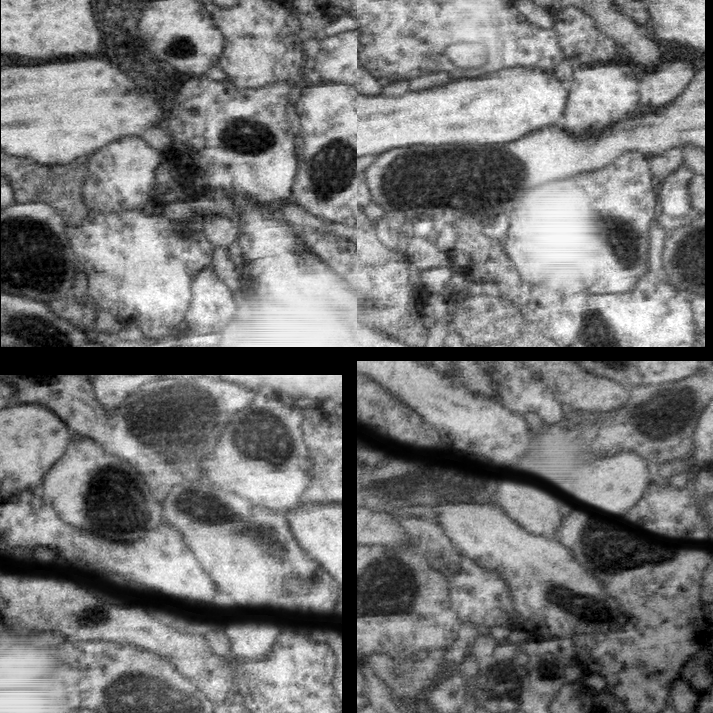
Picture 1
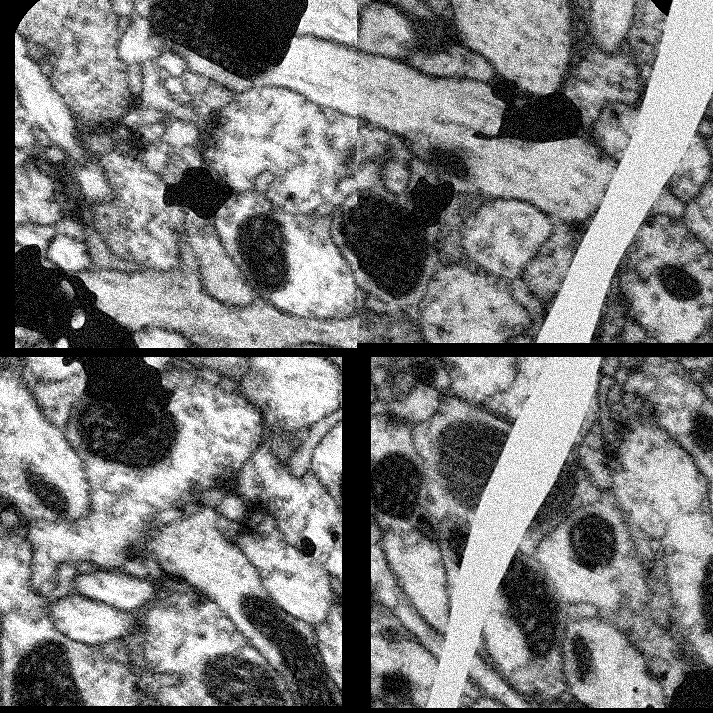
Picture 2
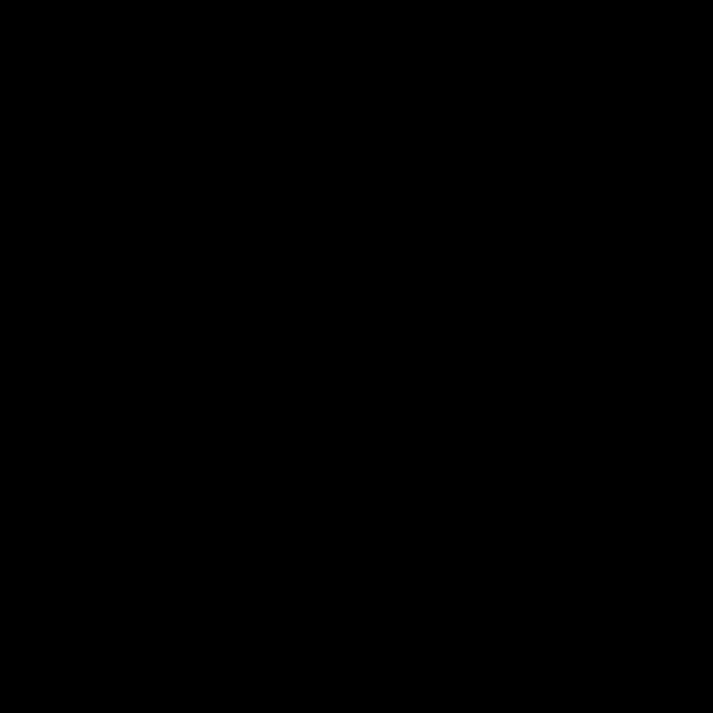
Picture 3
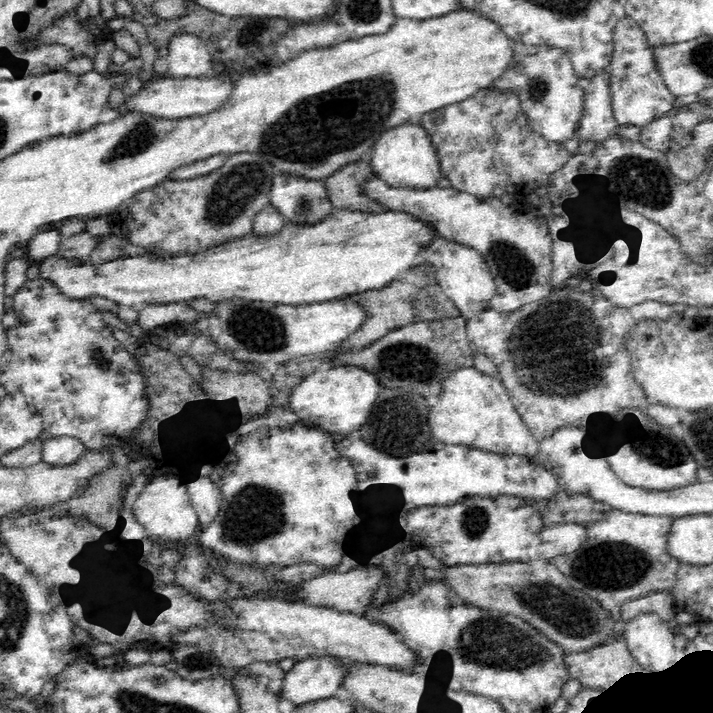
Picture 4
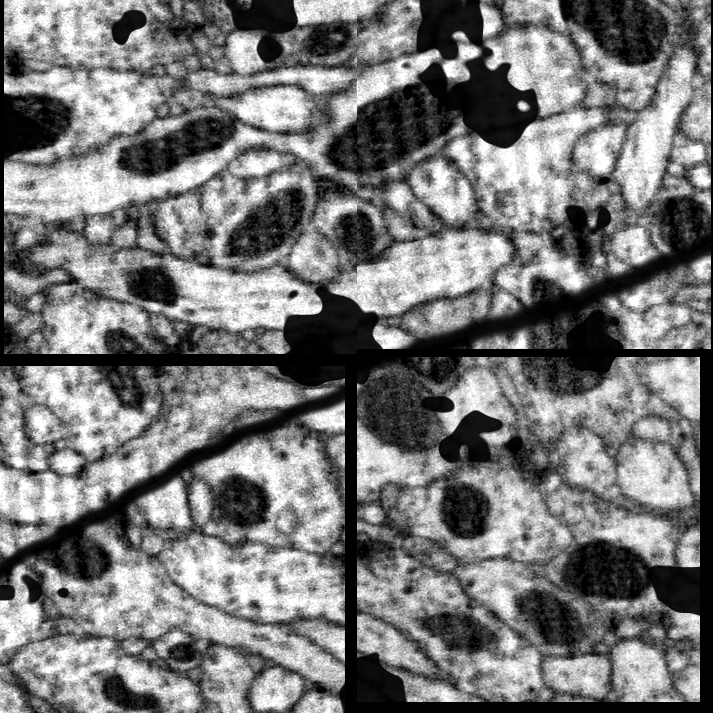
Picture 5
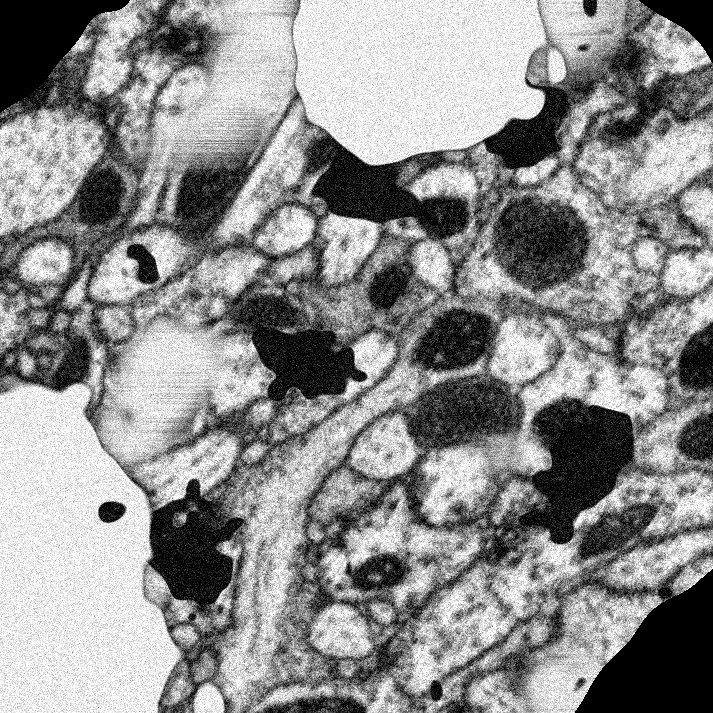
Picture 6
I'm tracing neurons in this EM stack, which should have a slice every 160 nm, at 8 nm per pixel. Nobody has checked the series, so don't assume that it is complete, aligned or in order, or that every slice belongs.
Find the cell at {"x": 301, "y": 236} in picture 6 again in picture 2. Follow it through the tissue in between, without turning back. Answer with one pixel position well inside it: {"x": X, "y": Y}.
{"x": 501, "y": 236}

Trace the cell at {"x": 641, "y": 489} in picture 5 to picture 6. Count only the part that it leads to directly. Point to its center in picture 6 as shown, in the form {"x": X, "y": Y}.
{"x": 686, "y": 271}

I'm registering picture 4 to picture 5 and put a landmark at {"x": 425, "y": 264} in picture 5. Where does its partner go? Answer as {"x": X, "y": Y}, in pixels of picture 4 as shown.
{"x": 380, "y": 241}

